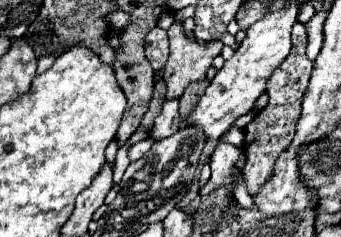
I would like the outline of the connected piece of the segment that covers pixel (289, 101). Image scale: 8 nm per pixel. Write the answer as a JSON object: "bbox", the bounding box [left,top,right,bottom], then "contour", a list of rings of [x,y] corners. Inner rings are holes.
{"bbox":[243,20,313,194],"contour":[[[297,20],[297,24],[293,24],[293,34],[291,34],[293,46],[289,56],[281,62],[279,68],[273,70],[273,74],[267,80],[267,90],[265,94],[269,96],[267,106],[247,124],[245,128],[245,166],[243,166],[243,174],[245,174],[245,184],[249,194],[257,194],[261,190],[261,186],[265,184],[265,180],[269,180],[269,176],[273,174],[273,164],[277,162],[277,158],[281,156],[281,152],[287,150],[287,146],[293,142],[295,136],[295,124],[297,118],[301,114],[301,100],[303,100],[303,90],[307,88],[309,82],[309,74],[313,68],[313,62],[305,56],[305,46],[307,46],[307,32],[305,26]]]}

